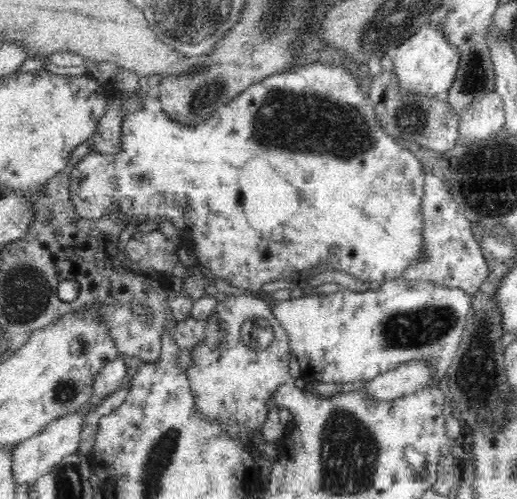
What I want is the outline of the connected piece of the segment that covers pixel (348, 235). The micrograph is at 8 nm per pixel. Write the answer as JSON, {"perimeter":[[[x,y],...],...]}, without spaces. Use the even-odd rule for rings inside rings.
{"perimeter":[[[309,63],[303,65],[301,69],[293,69],[289,73],[276,73],[255,83],[248,89],[245,89],[240,95],[229,100],[229,103],[215,108],[204,120],[196,124],[179,122],[177,118],[169,115],[165,111],[160,101],[160,85],[153,85],[143,96],[141,102],[143,109],[136,110],[127,114],[123,119],[123,151],[119,155],[109,156],[94,152],[93,155],[83,159],[79,167],[71,175],[71,186],[73,186],[73,202],[77,206],[77,212],[84,218],[98,218],[104,213],[110,211],[121,211],[129,216],[129,221],[139,225],[141,221],[154,219],[157,223],[161,217],[169,216],[175,220],[175,225],[182,230],[182,241],[193,244],[193,248],[199,254],[199,264],[209,267],[211,271],[223,279],[227,279],[233,287],[246,289],[249,292],[258,292],[263,285],[271,281],[295,282],[301,271],[306,274],[307,271],[316,270],[317,265],[326,263],[328,269],[336,269],[350,273],[356,279],[362,281],[378,281],[380,283],[395,279],[400,271],[413,259],[416,258],[420,250],[421,231],[423,231],[422,222],[422,195],[424,192],[424,166],[423,161],[417,158],[417,155],[406,149],[402,140],[389,134],[383,127],[375,111],[375,106],[371,99],[367,99],[367,91],[363,91],[359,77],[343,63]],[[251,161],[261,161],[269,163],[269,167],[283,177],[285,183],[297,187],[299,193],[299,209],[285,220],[279,228],[273,231],[258,231],[253,228],[251,219],[247,218],[245,211],[245,198],[241,191],[239,183],[239,173],[243,171],[245,165]]]}

